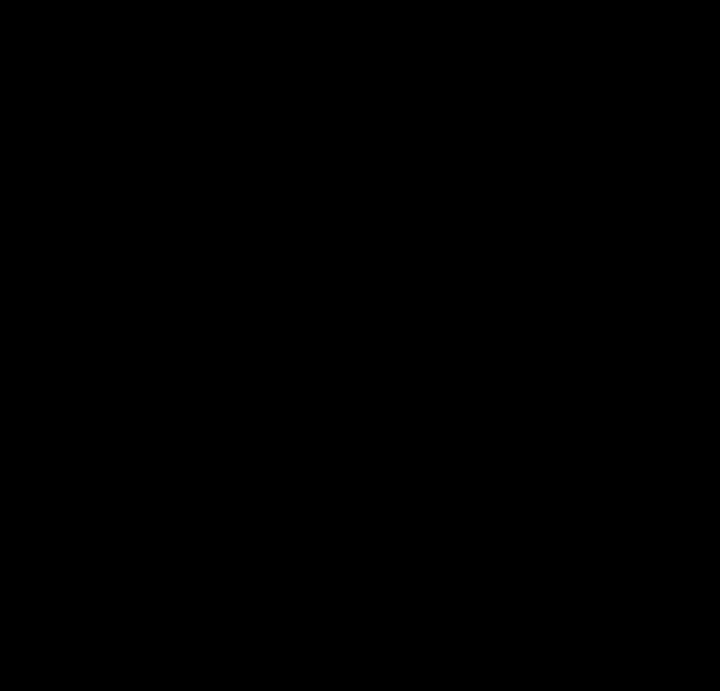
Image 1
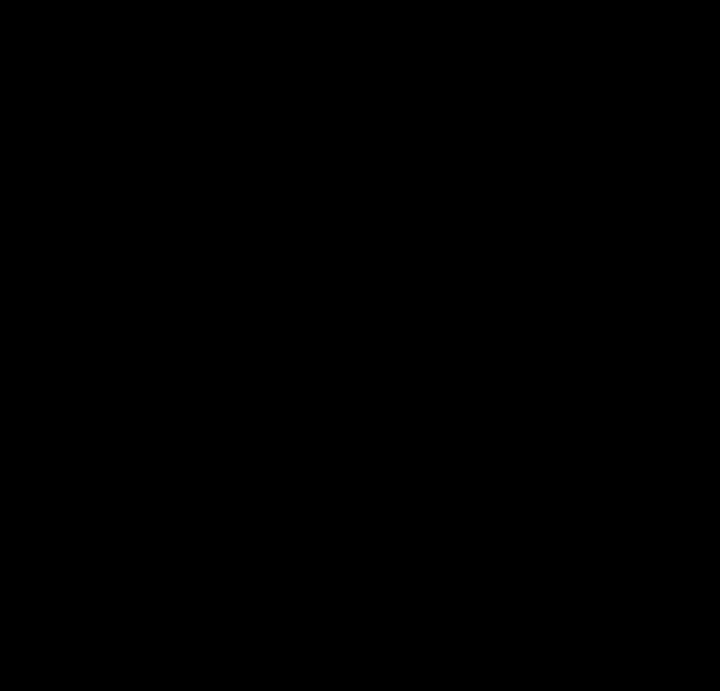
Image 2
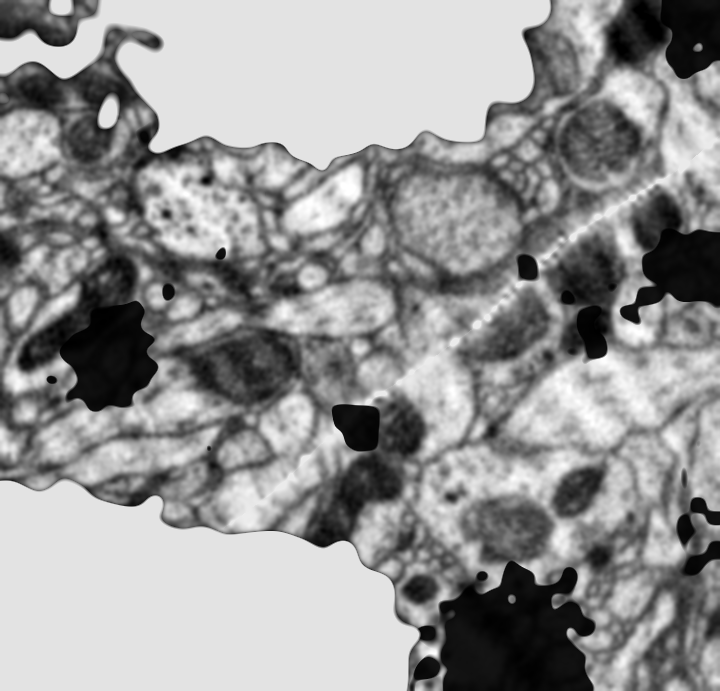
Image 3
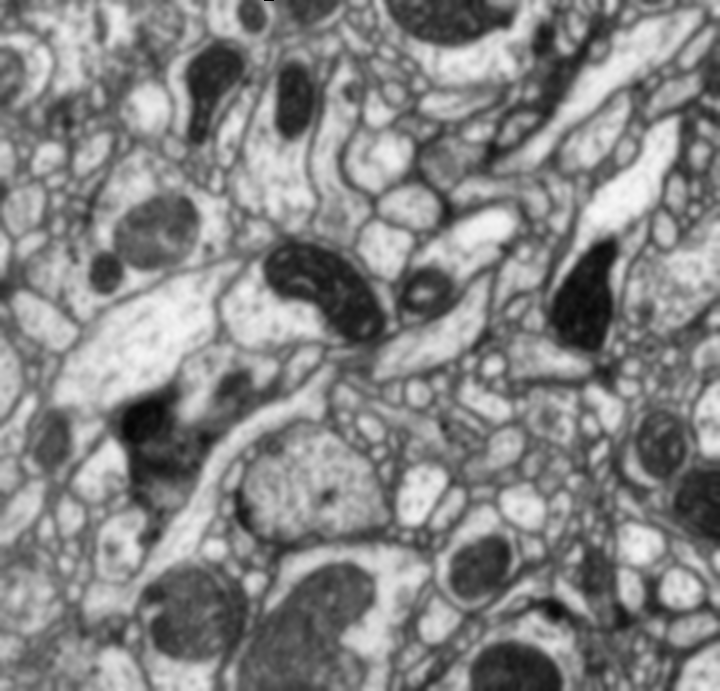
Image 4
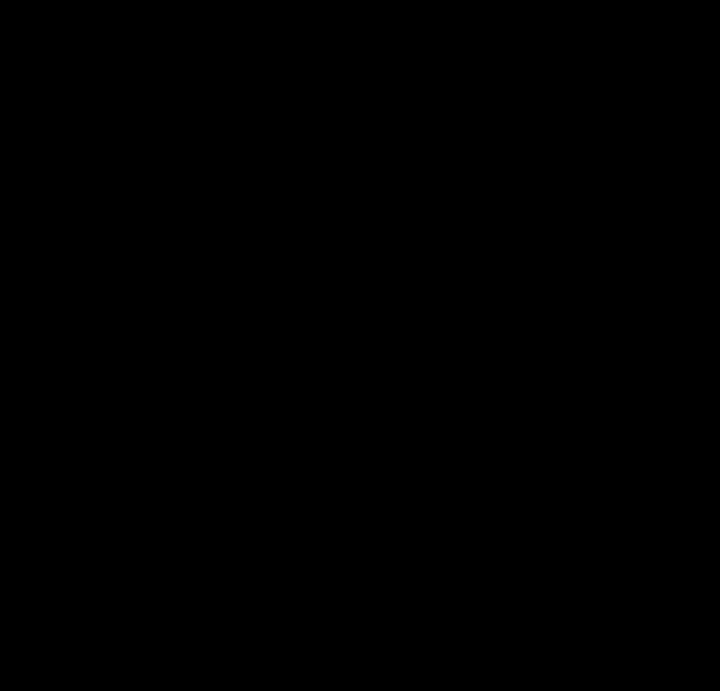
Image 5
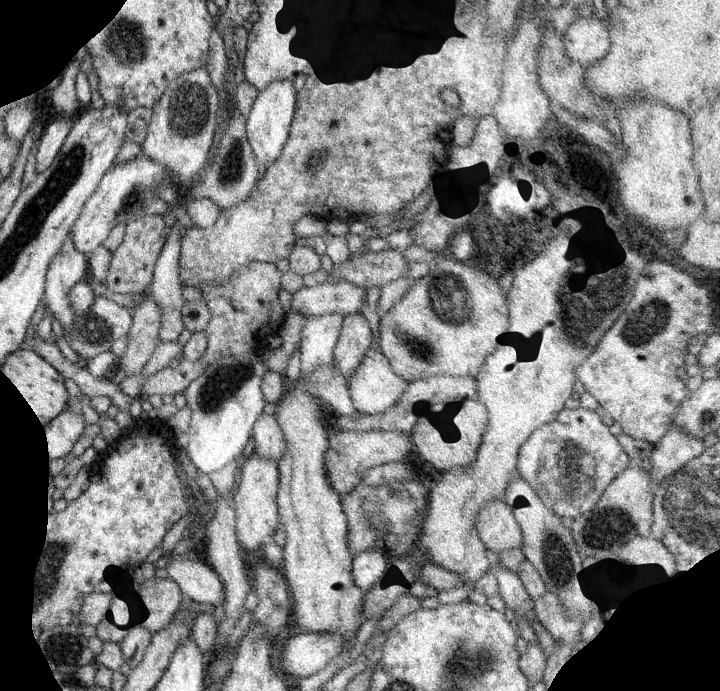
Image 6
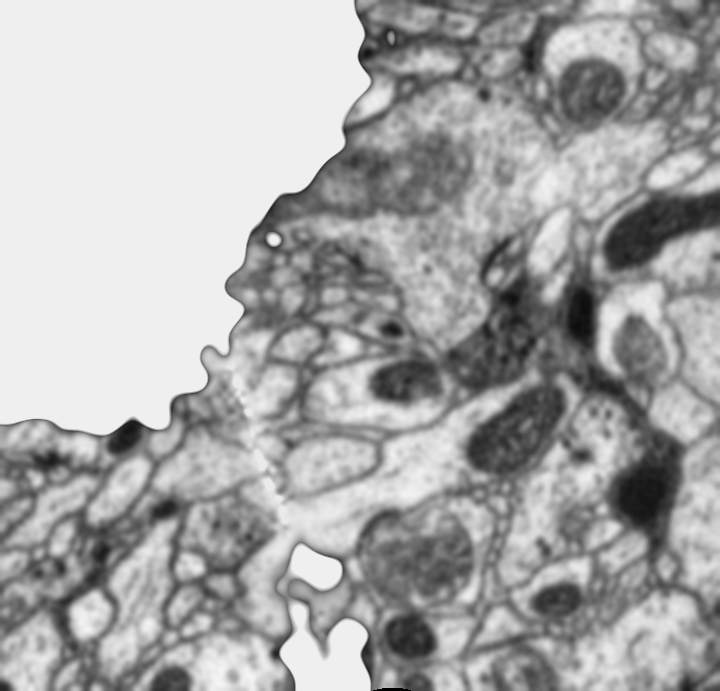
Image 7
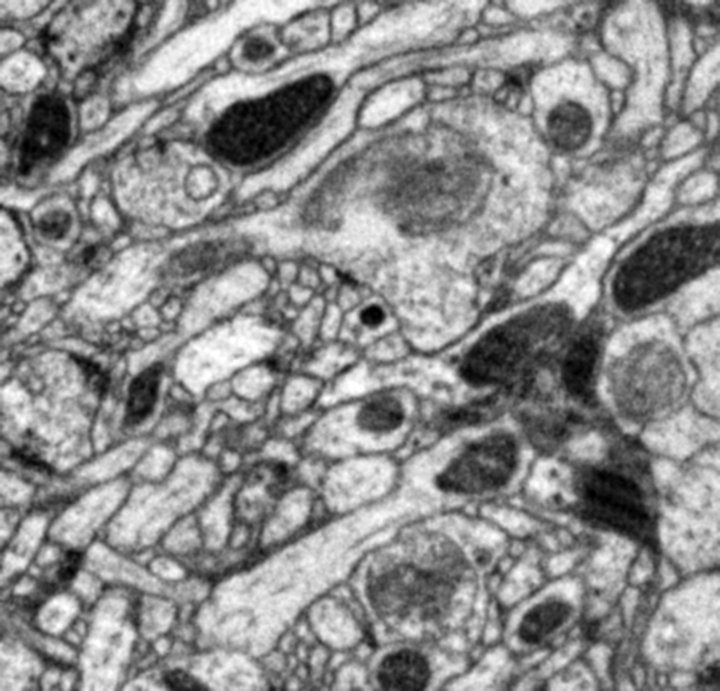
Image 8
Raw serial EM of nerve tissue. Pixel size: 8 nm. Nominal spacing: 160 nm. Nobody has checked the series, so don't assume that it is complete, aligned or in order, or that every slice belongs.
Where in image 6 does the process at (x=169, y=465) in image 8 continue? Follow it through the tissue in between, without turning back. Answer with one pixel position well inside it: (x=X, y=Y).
(x=268, y=440)

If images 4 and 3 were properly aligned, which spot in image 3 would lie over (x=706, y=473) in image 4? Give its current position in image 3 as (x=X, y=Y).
(x=64, y=107)

